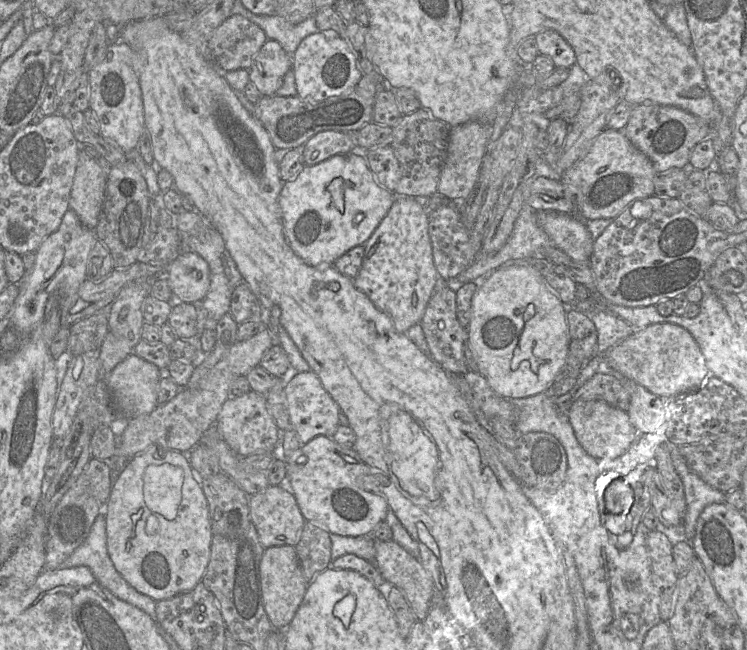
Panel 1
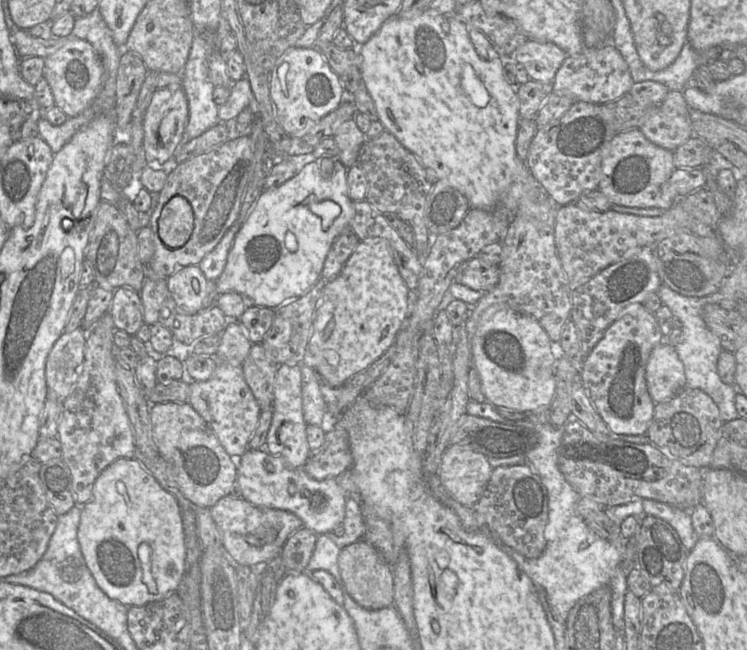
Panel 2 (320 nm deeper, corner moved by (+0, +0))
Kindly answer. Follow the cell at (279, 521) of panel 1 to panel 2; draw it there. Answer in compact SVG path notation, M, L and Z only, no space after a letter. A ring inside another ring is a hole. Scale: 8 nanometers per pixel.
M237 493L221 498L210 507L210 512L221 530L224 548L238 564L249 567L279 555L288 537L303 525L294 513L256 506Z

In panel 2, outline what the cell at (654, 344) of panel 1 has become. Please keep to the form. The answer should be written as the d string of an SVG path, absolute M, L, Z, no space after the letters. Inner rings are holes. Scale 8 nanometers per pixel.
M661 342L652 350L645 379L648 393L655 404L668 401L687 389L684 366L674 346Z

